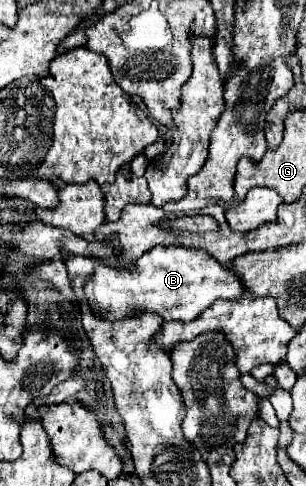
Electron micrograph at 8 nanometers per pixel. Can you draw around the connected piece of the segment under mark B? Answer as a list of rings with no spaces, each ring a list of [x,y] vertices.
[[[156,246],[126,268],[108,266],[104,262],[96,264],[84,284],[84,292],[90,308],[94,308],[102,320],[118,322],[148,310],[156,312],[162,320],[192,322],[218,298],[238,300],[242,296],[242,284],[232,270],[218,264],[204,250]]]

